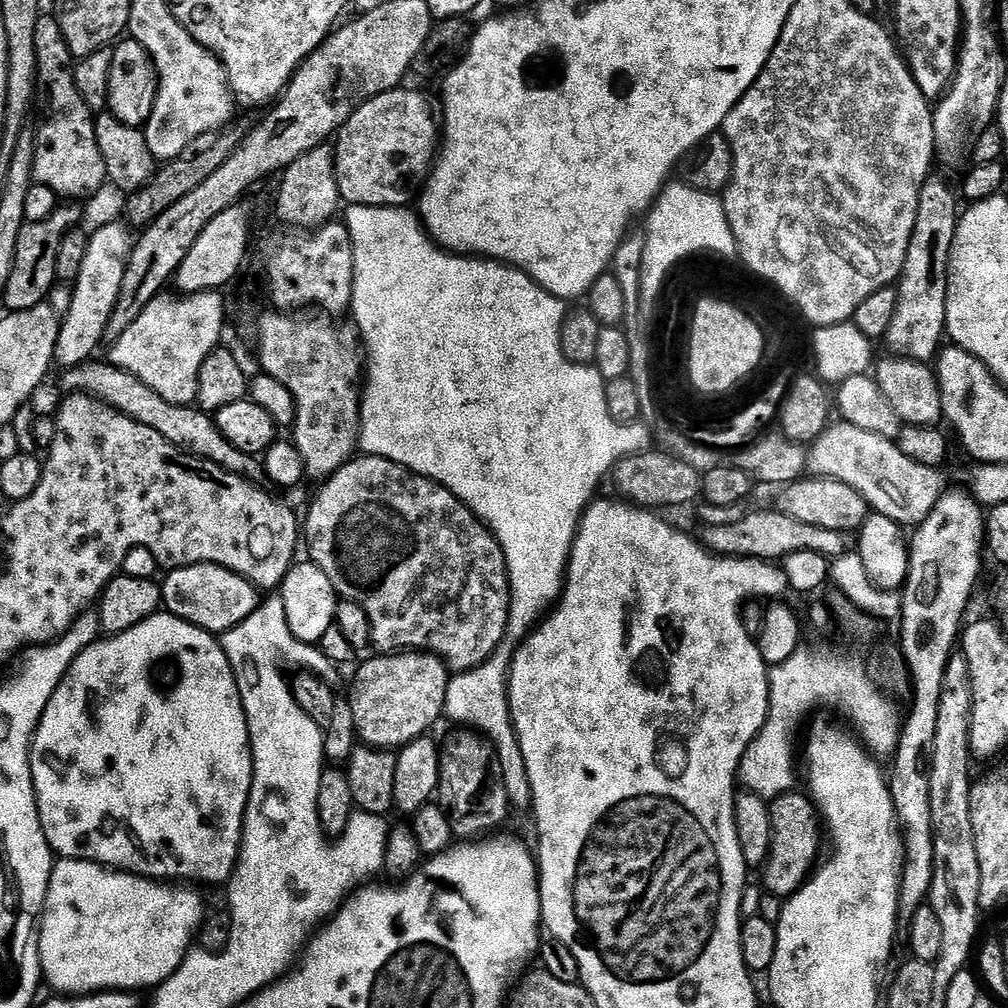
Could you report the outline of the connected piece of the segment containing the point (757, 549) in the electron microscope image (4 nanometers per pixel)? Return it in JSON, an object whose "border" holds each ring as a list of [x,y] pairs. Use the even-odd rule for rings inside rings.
{"border":[[[775,510],[769,512],[745,511],[738,522],[730,522],[726,526],[714,526],[707,529],[706,547],[718,556],[742,556],[753,560],[769,562],[783,561],[785,556],[798,551],[813,551],[829,558],[843,556],[846,551],[845,533],[834,530],[822,530],[822,526],[806,526],[806,522],[797,522],[794,518],[786,518],[786,514]]]}

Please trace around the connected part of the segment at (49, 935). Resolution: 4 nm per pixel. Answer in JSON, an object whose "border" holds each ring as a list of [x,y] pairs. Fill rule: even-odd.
{"border":[[[63,858],[55,861],[50,882],[46,890],[46,902],[44,911],[38,925],[40,934],[40,970],[46,984],[57,988],[60,994],[99,994],[105,990],[137,990],[136,988],[155,989],[157,986],[169,980],[180,964],[188,955],[194,944],[200,922],[206,915],[206,908],[200,905],[200,896],[191,892],[188,886],[173,886],[168,882],[157,882],[149,880],[146,876],[134,876],[131,872],[117,872],[106,868],[102,864],[93,864],[91,860],[65,860]]]}

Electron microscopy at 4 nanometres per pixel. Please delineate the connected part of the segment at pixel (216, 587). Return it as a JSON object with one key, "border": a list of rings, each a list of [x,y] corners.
{"border":[[[191,564],[174,568],[162,580],[162,604],[171,615],[213,634],[229,632],[238,622],[250,618],[258,603],[258,589],[217,564]]]}

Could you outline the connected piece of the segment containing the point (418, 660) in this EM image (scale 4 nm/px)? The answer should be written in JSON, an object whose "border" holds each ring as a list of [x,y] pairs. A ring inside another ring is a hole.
{"border":[[[406,651],[399,654],[376,654],[373,655],[373,660],[368,660],[356,672],[356,677],[352,680],[352,696],[350,703],[353,710],[353,718],[356,723],[356,735],[369,748],[377,748],[383,750],[399,750],[411,740],[417,740],[419,736],[425,735],[429,731],[428,727],[435,722],[436,719],[441,719],[444,710],[444,698],[446,696],[446,686],[450,679],[449,669],[444,667],[443,661],[437,659],[436,656],[425,654],[423,652]]]}

